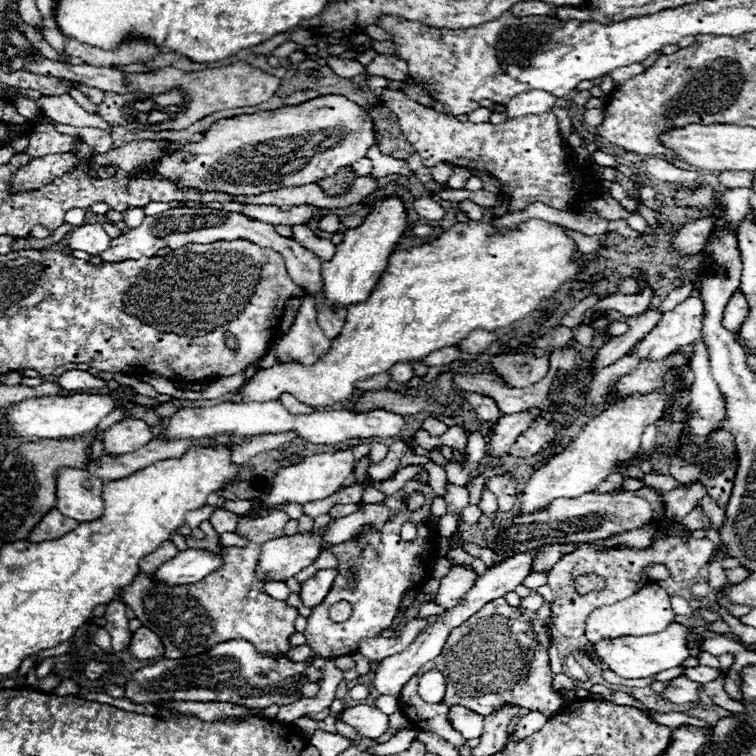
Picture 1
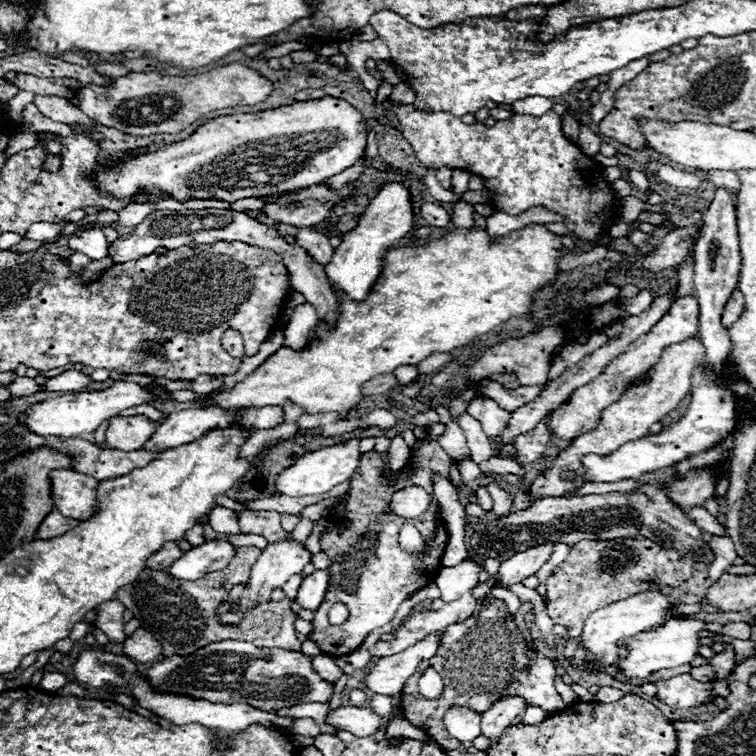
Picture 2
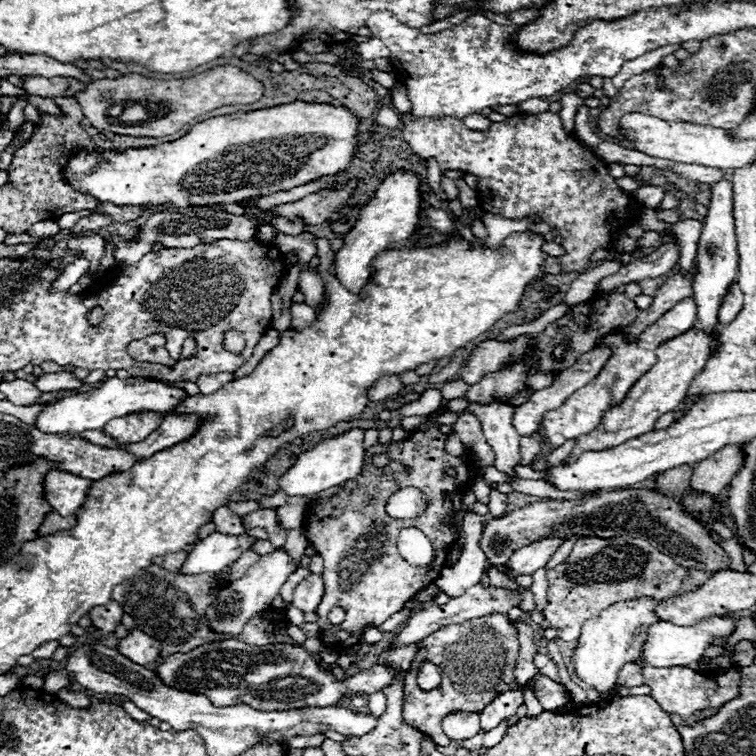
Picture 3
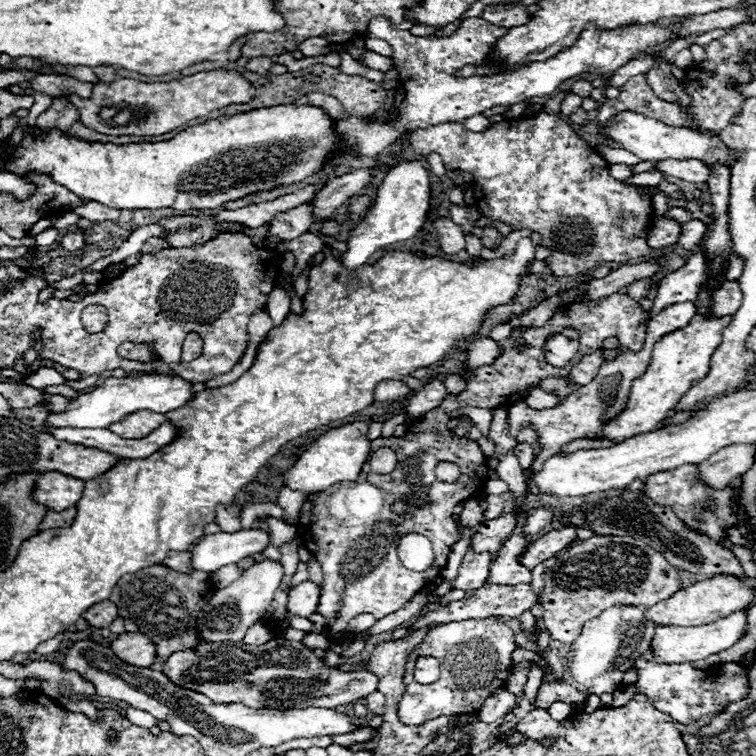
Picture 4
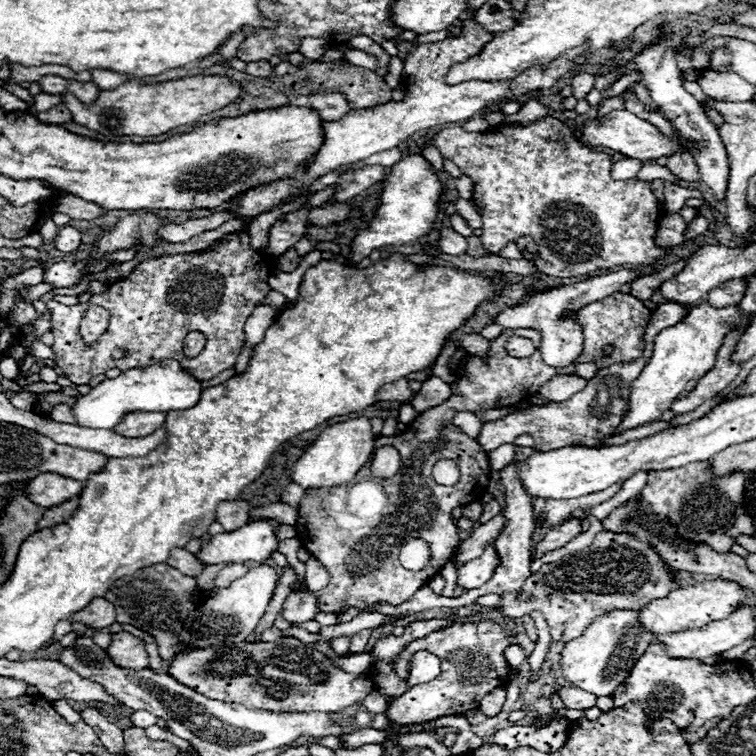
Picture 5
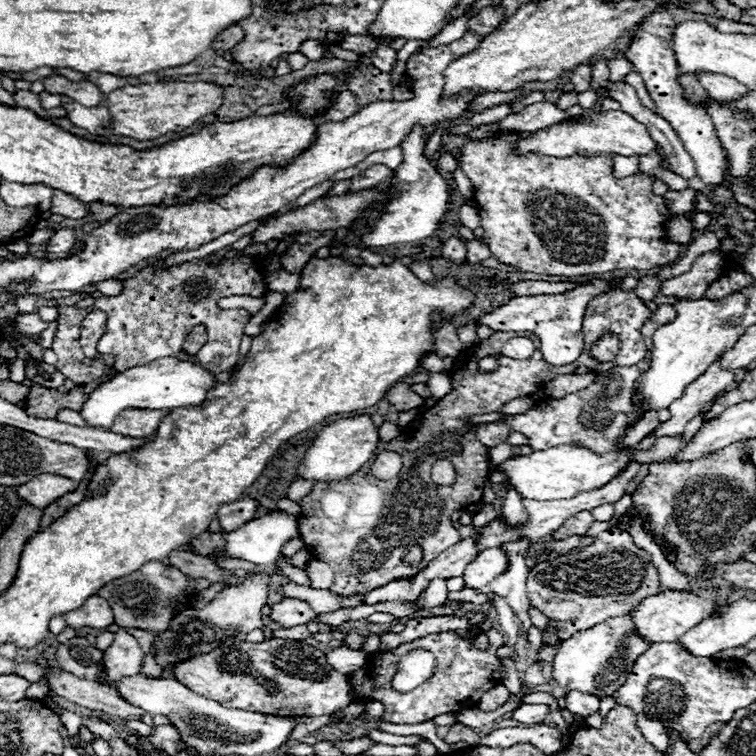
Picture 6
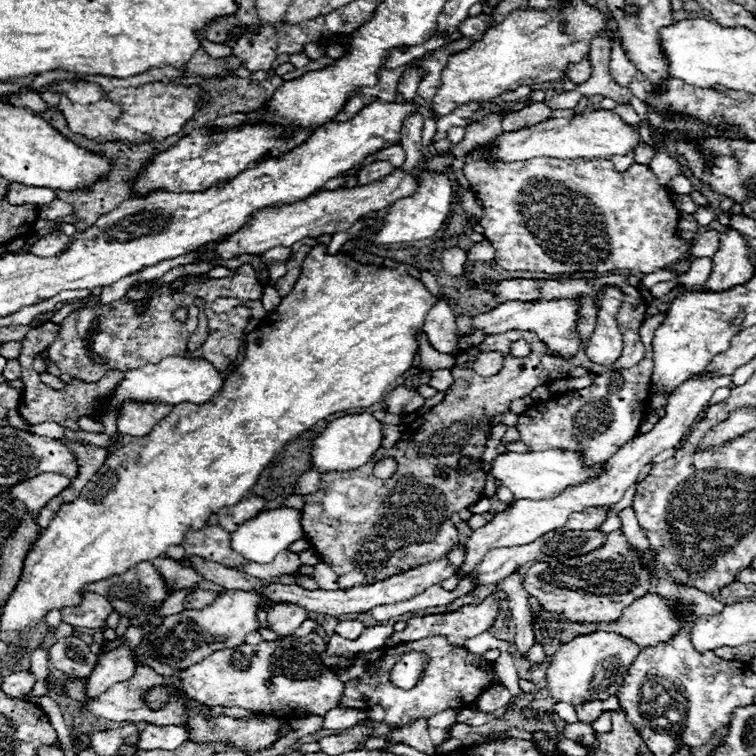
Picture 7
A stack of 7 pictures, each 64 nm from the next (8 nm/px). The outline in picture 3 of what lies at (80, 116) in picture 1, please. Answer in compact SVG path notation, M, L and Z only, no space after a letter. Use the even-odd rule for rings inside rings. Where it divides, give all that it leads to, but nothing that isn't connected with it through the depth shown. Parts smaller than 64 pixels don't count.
M28 96L26 104L32 104L36 106L40 112L44 114L60 114L58 106L54 104L54 98L42 98L42 96Z

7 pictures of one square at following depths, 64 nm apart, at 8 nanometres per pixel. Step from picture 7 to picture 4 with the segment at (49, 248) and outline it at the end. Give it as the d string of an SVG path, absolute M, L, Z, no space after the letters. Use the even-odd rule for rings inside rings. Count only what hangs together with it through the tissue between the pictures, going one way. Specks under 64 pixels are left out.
M66 232L60 240L60 246L68 252L74 252L74 250L80 250L82 246L86 246L84 242L84 234L82 232Z

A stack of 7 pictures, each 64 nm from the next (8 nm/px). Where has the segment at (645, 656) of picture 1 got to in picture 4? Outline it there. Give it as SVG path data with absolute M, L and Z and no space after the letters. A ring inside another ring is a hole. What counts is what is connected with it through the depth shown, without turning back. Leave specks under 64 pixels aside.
M740 610L732 616L726 616L724 620L716 620L712 624L704 624L704 626L696 626L696 628L656 628L650 648L654 648L658 662L668 662L668 664L696 662L710 654L718 654L720 650L732 648L746 634L748 634L746 610Z

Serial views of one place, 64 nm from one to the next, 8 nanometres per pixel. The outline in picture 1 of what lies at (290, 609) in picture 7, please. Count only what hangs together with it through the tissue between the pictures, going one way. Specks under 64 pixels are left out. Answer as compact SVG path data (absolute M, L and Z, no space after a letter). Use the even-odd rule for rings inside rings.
M328 570L328 572L316 572L312 578L308 578L300 590L302 604L306 608L318 606L326 598L326 594L330 592L334 576L336 576L336 570Z

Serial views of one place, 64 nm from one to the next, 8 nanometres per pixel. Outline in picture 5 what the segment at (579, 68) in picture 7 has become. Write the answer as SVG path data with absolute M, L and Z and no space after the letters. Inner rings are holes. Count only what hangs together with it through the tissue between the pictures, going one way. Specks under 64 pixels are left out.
M580 72L572 78L572 94L582 100L592 88L594 88L594 74L588 74L588 72Z

